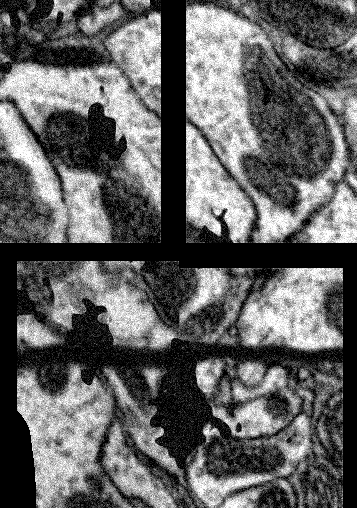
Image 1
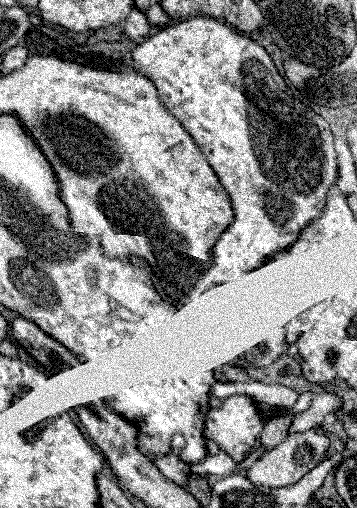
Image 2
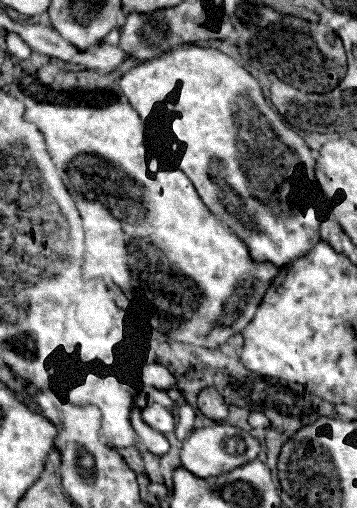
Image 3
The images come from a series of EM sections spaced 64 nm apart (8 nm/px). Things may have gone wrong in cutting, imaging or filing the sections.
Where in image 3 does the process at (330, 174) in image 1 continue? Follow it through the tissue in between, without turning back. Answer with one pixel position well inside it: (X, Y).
(204, 113)

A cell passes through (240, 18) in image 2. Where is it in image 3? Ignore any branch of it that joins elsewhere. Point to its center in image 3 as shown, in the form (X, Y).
(149, 36)

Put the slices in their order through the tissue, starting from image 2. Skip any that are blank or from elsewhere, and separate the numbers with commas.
2, 1, 3

